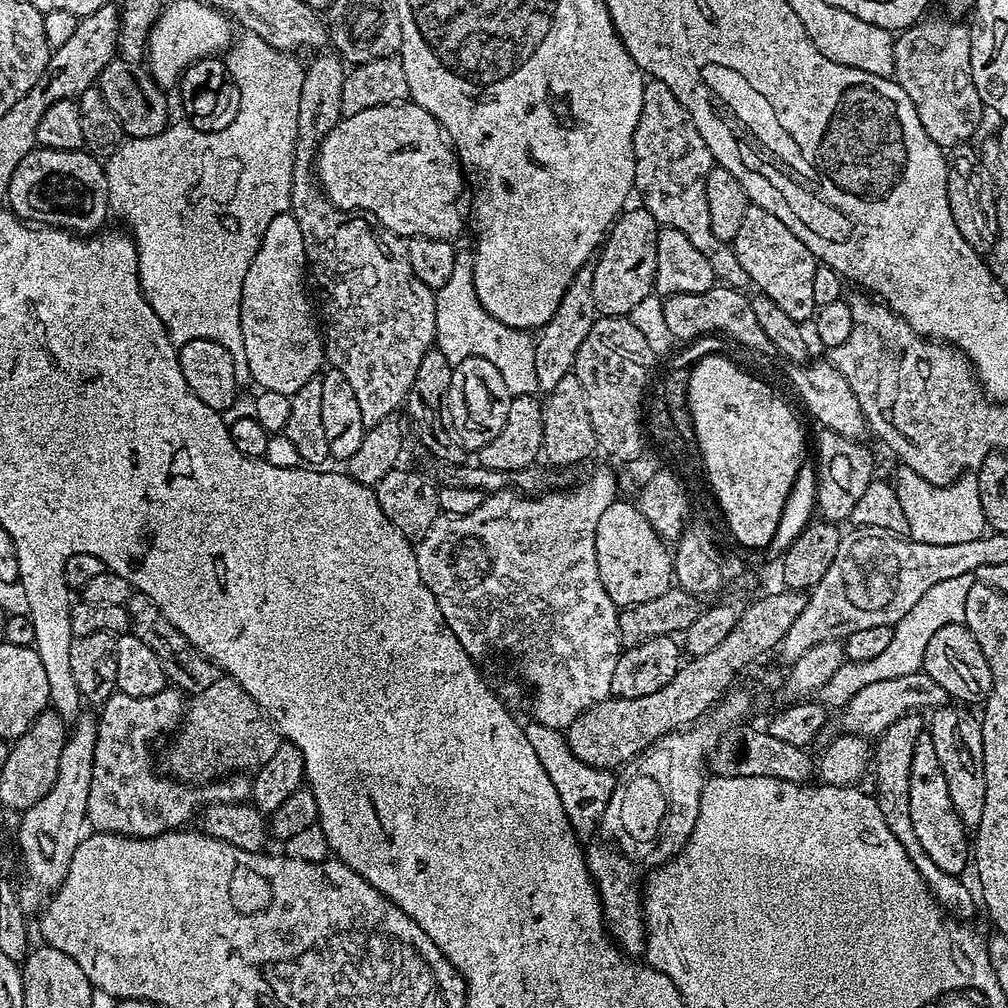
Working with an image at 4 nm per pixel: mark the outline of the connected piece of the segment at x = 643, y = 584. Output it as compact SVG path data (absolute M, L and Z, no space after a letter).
M617 498L610 506L606 506L602 518L598 518L596 553L602 586L606 586L606 594L610 594L617 609L623 610L635 604L650 602L650 598L658 598L658 594L666 594L666 590L673 587L672 561L674 556L669 545L657 534L654 526L650 526L650 522L642 515L639 507L635 503L627 504L624 498Z

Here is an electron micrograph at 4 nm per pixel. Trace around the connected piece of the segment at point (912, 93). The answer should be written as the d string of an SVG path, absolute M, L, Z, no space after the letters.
M941 16L925 17L911 27L903 29L894 38L894 72L892 78L902 86L914 108L919 110L922 128L936 145L950 150L956 144L967 143L977 130L984 115L984 107L974 85L973 71L970 70L969 27L961 21Z

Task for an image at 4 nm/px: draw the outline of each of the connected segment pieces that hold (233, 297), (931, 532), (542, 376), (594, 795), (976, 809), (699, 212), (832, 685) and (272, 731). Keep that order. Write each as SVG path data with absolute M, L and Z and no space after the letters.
M244 32L235 37L234 43L227 49L226 63L231 83L236 84L240 91L240 105L236 108L236 117L225 128L217 132L203 132L192 124L169 123L158 134L150 138L138 138L133 136L125 139L107 157L104 164L104 173L108 183L108 202L113 213L116 212L125 220L127 231L132 241L136 243L138 274L142 286L142 294L146 302L158 314L158 322L166 326L166 334L173 344L179 346L190 342L191 339L209 339L218 342L219 346L230 352L234 362L234 378L237 389L251 389L253 387L250 366L246 362L246 344L242 342L242 318L240 307L242 306L242 282L246 282L246 270L250 270L250 262L254 262L254 254L258 254L258 246L262 242L262 234L266 234L266 226L270 226L273 218L278 214L289 211L292 206L292 167L294 166L294 150L296 149L296 135L298 134L298 98L302 94L302 78L304 77L305 65L299 64L295 55L279 52L274 46L262 42L252 32Z
M906 467L898 468L894 487L905 511L911 539L928 545L954 545L979 540L985 535L987 520L982 510L981 494L975 473L964 473L949 485L926 482L920 474Z
M585 266L576 271L570 286L566 286L566 294L562 294L562 302L558 302L558 310L550 314L550 322L543 324L535 337L534 370L538 374L537 389L547 390L558 386L562 378L569 376L576 367L578 350L586 334L590 334L590 326L594 326L597 319L592 269Z
M528 722L524 724L524 733L530 746L534 746L534 754L538 754L538 762L542 762L542 770L550 774L550 782L554 782L554 790L558 790L558 798L562 798L562 810L566 810L572 829L577 834L584 834L591 828L593 831L610 802L616 776L607 768L586 766L586 762L574 758L568 745L568 737L559 728Z
M967 707L940 708L932 716L930 735L934 742L934 754L938 754L938 762L942 774L946 774L946 786L950 790L950 802L963 822L965 829L975 830L980 827L982 806L986 806L986 774L984 773L984 759L982 758L982 730L980 720L972 717Z
M651 78L644 81L644 93L642 94L642 114L638 118L638 126L634 130L634 178L636 179L635 191L640 192L639 203L650 214L654 214L656 223L674 230L682 230L686 238L690 238L691 244L706 257L706 262L714 270L717 281L729 288L741 290L749 287L750 281L746 270L742 270L742 262L738 262L736 252L731 243L719 240L710 230L710 210L706 206L706 182L708 171L714 166L714 161L698 126L694 126L694 118L674 98L670 86L666 82Z
M959 575L956 578L948 578L945 582L940 582L938 586L932 586L930 590L926 590L921 601L910 610L910 613L893 625L892 637L886 650L882 650L878 658L853 660L838 666L838 670L834 670L834 678L830 678L830 682L820 687L819 703L829 710L840 710L864 686L871 686L874 682L886 682L886 678L898 678L898 676L921 671L926 645L930 642L931 635L937 630L942 630L944 626L964 622L966 597L973 582L973 575Z
M221 675L207 690L195 693L185 703L184 719L178 731L171 737L172 745L164 752L164 768L173 780L189 786L211 784L213 780L233 774L248 774L261 768L278 750L282 737L276 730L275 724L265 716L264 711L238 686L231 676Z

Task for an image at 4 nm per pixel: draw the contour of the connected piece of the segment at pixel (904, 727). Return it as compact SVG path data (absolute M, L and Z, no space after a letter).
M911 712L901 717L898 722L885 730L881 736L875 737L874 747L871 749L871 775L876 775L876 789L874 795L882 814L886 818L886 826L890 826L890 834L894 834L898 842L901 842L906 850L907 857L922 875L928 889L940 905L949 915L957 921L968 922L978 912L978 902L975 893L962 882L961 877L946 874L935 866L934 862L925 854L922 844L918 841L914 831L914 824L910 817L910 768L913 765L914 748L920 735L923 735L924 728L917 713Z

